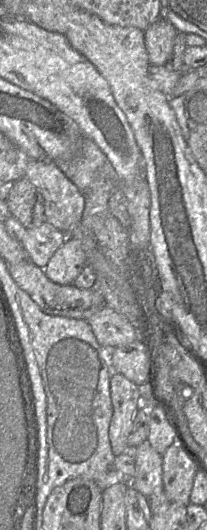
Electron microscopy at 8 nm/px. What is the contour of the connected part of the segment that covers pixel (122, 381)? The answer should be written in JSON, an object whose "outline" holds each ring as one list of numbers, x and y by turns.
{"outline":[[112,373,110,392,113,416,109,427,109,438,113,453,117,456,135,448,128,448,127,440,133,420,139,410,139,386,121,373]]}

